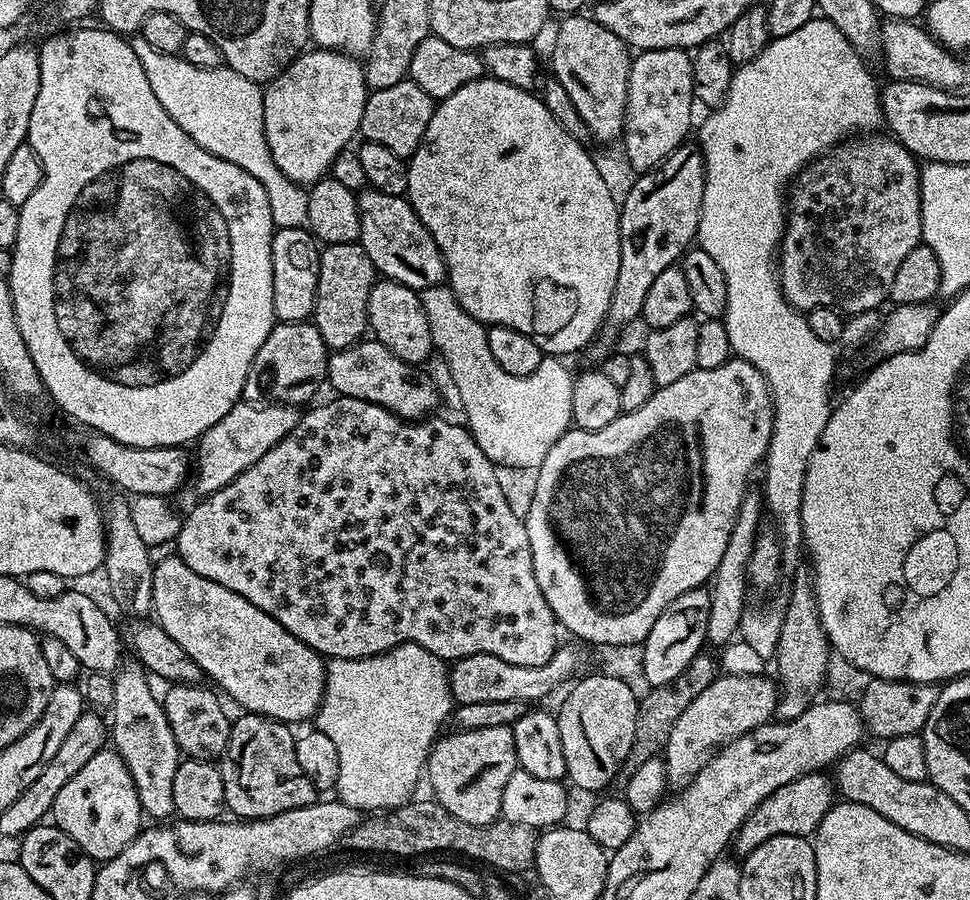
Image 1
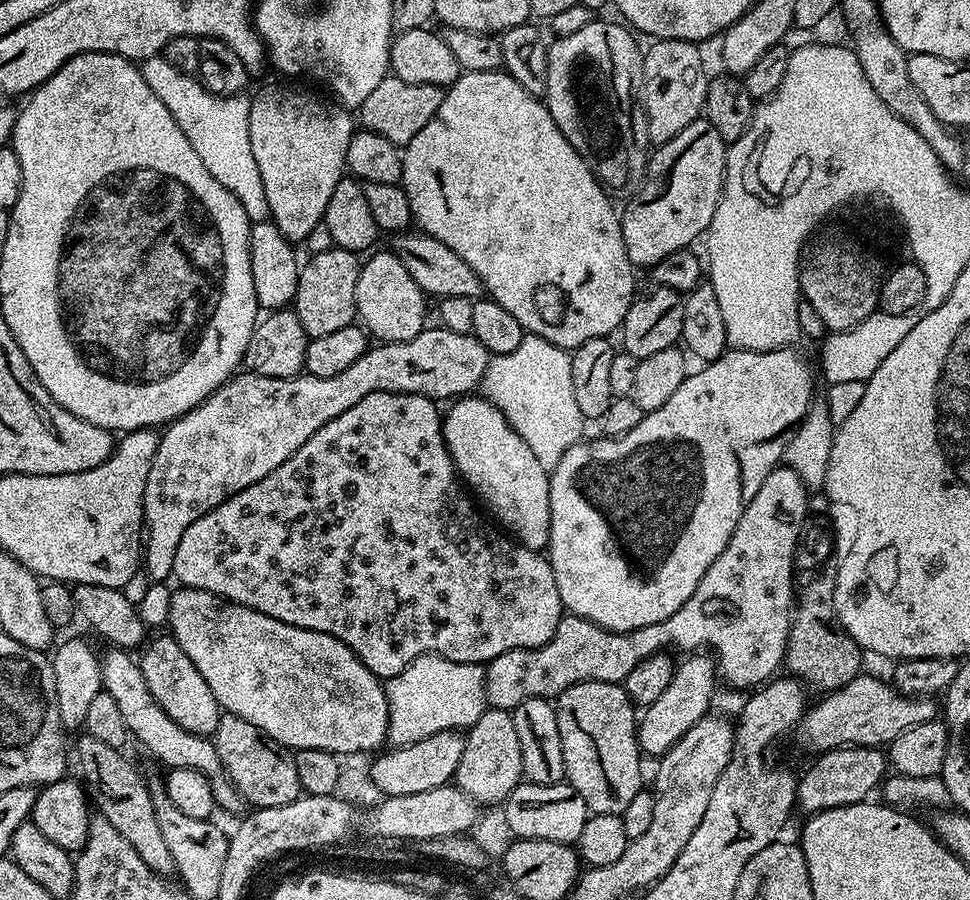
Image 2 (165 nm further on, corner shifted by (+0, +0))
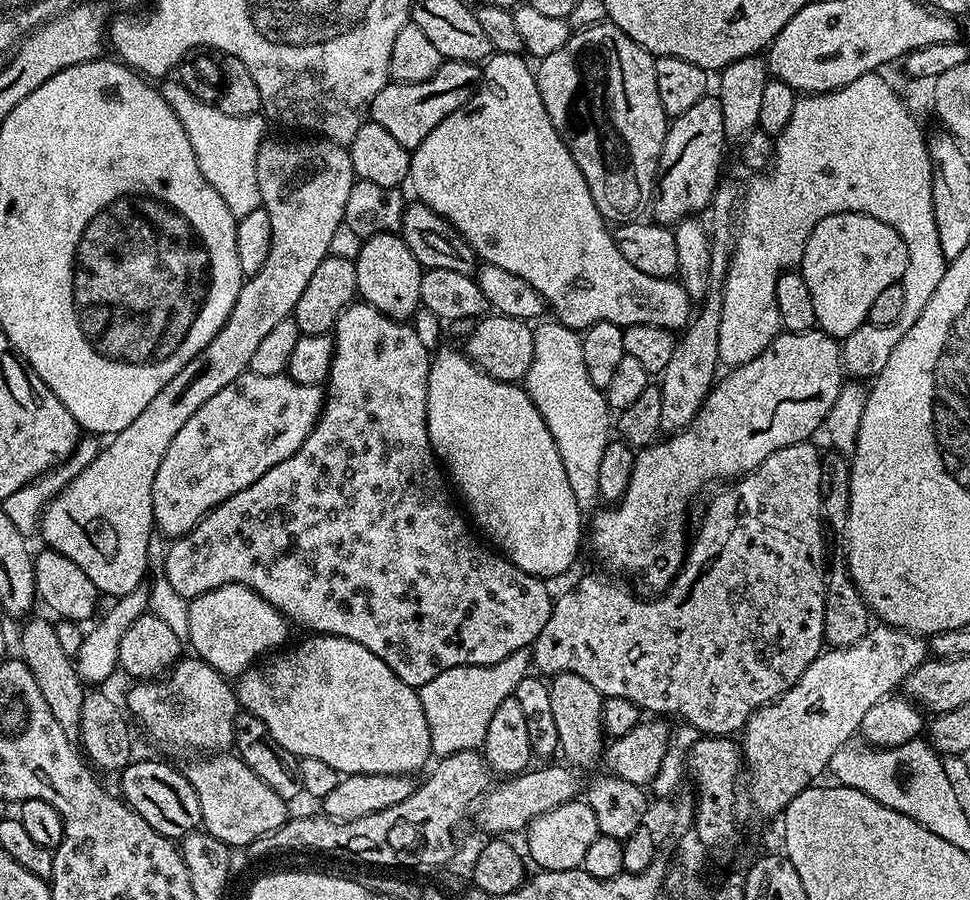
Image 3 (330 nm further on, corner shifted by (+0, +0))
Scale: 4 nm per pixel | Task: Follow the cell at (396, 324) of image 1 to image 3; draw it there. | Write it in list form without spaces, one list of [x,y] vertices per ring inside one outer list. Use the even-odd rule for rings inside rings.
[[[383,232],[367,237],[360,245],[354,261],[356,265],[356,290],[363,303],[374,306],[382,314],[395,320],[407,321],[408,316],[421,307],[420,264],[410,254],[410,246],[396,232]]]

